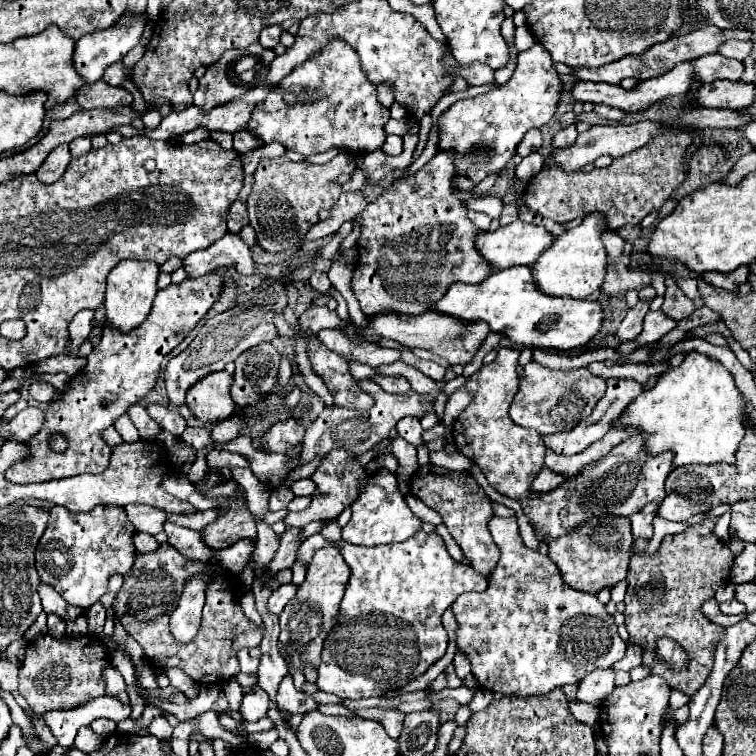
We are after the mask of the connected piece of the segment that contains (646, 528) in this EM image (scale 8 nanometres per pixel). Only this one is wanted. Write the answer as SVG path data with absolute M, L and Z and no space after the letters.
M653 502L649 506L643 506L637 514L633 514L631 518L631 530L633 536L645 536L651 538L653 534L653 518L657 516L657 506L653 506Z

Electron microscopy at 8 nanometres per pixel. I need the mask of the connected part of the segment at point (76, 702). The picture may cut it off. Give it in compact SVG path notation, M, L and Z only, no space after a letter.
M45 634L27 644L25 660L19 666L19 694L27 700L35 714L47 714L49 710L73 710L73 706L81 706L81 702L89 702L105 692L105 666L109 666L109 650L103 648L101 640L93 634L85 636L61 636L55 638Z

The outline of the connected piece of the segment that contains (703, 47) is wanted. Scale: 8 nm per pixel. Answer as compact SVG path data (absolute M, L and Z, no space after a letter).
M705 26L705 28L697 28L691 30L689 34L681 34L681 36L673 36L663 44L651 46L649 50L641 52L641 54L631 54L629 58L621 58L609 66L601 66L597 70L589 70L589 68L573 68L573 76L577 80L591 80L591 82L607 82L607 84L619 84L623 78L637 78L637 80L649 80L655 76L665 74L667 70L671 70L673 66L705 56L705 54L713 54L717 52L717 46L723 44L729 38L737 38L737 40L751 40L751 30L739 30L739 28L717 28L717 26Z

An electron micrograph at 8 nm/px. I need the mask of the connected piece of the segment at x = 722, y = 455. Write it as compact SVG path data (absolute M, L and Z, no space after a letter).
M689 352L685 362L677 366L671 372L665 372L653 390L639 394L627 410L613 422L615 426L639 426L641 432L651 432L647 440L647 450L651 454L659 454L665 450L675 452L673 466L683 466L683 464L717 464L717 462L735 462L735 452L739 448L739 442L745 436L745 422L749 420L749 414L745 412L745 402L741 390L735 386L733 374L719 362L713 360L705 354L699 352Z

